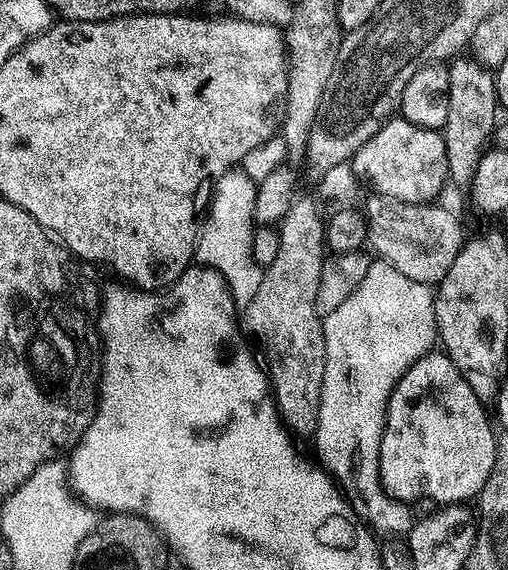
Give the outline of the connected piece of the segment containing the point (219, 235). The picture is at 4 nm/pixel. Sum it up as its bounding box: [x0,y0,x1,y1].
[194,167,263,307]

